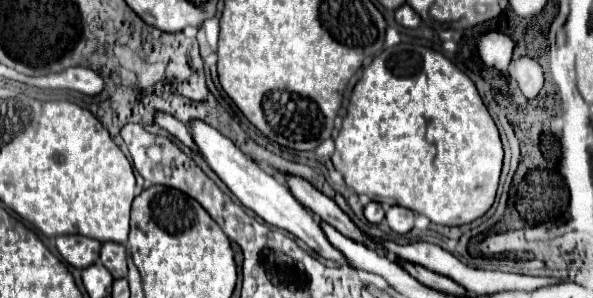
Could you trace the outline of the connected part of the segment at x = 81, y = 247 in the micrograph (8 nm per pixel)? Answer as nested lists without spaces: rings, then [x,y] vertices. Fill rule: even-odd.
[[[60,236],[56,238],[56,248],[68,264],[74,268],[86,268],[98,260],[102,242],[86,236]]]

